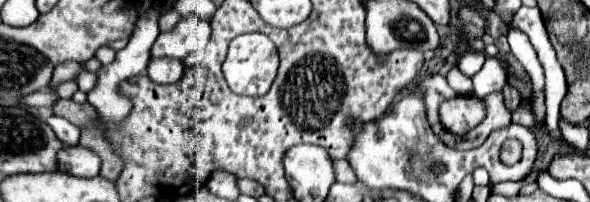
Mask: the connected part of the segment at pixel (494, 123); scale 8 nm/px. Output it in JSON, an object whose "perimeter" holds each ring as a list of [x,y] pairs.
{"perimeter":[[[501,93],[487,95],[485,101],[489,103],[485,121],[479,127],[475,127],[475,131],[471,131],[465,139],[479,139],[479,143],[483,143],[491,131],[497,131],[499,127],[507,127],[507,123],[511,123],[511,113],[505,109]]]}

